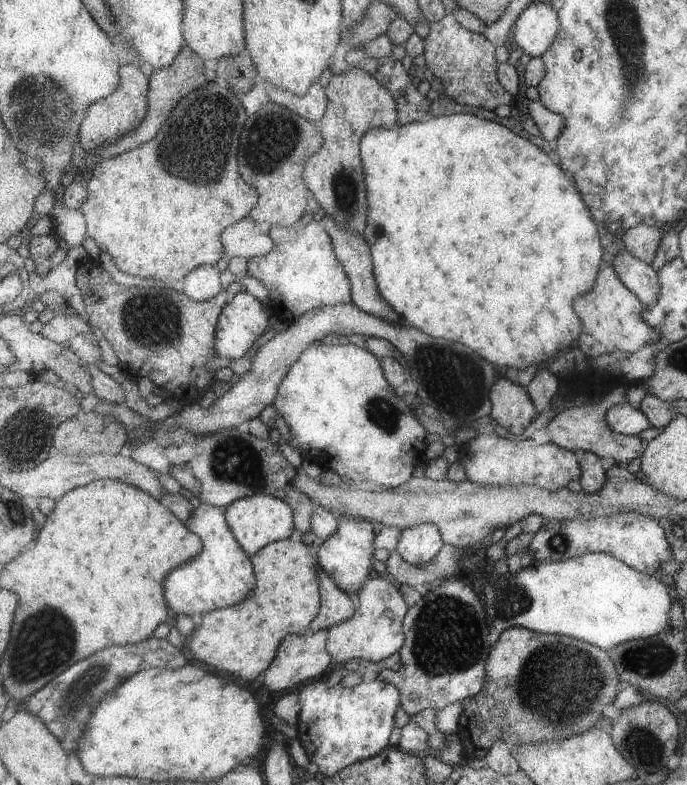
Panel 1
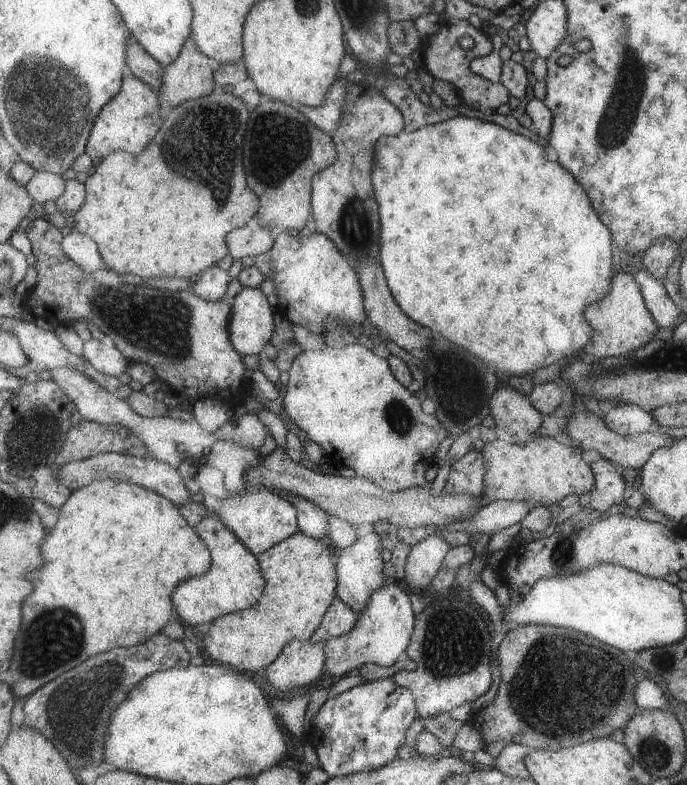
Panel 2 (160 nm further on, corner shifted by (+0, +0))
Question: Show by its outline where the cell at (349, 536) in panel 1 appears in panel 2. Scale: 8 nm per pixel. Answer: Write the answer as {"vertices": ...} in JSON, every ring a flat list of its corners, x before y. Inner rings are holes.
{"vertices":[[375,531,364,536,358,536,355,544,343,547,342,549,337,548,337,551,334,551,334,554,338,572,338,596,348,605,351,605,355,612,359,614,367,608,372,594,389,581,385,577,385,572,383,572,385,561,381,536]]}

